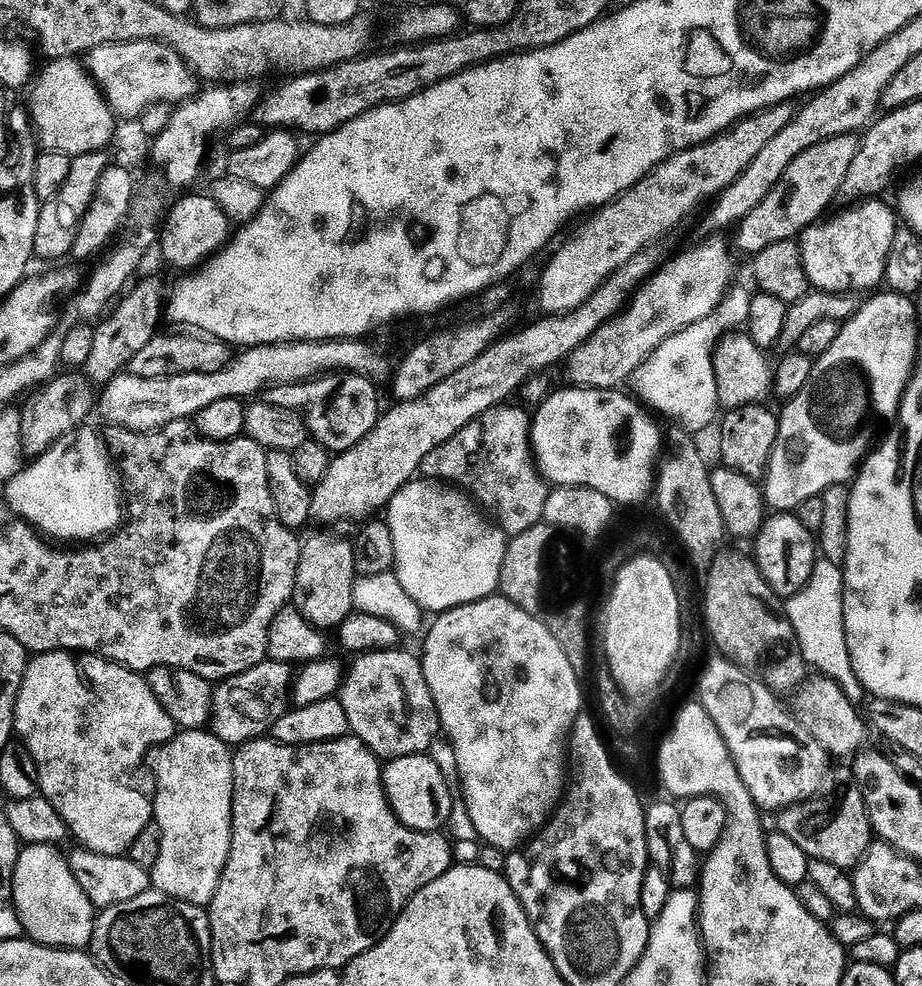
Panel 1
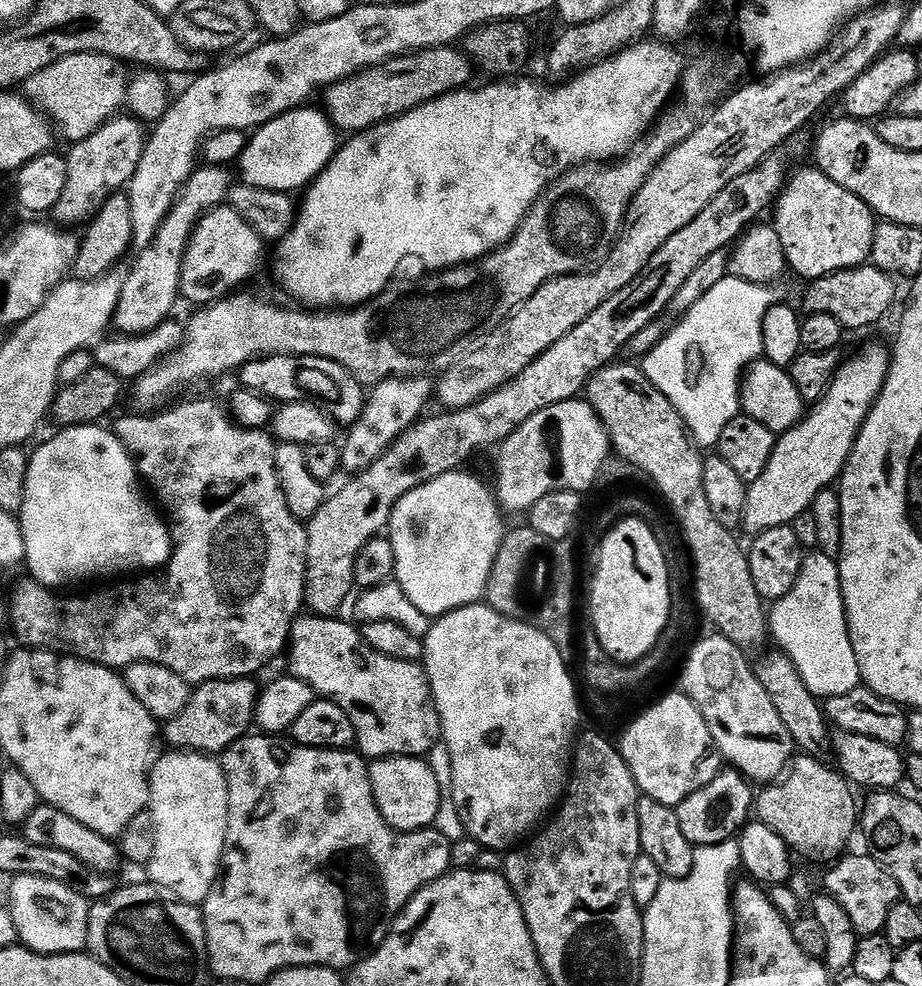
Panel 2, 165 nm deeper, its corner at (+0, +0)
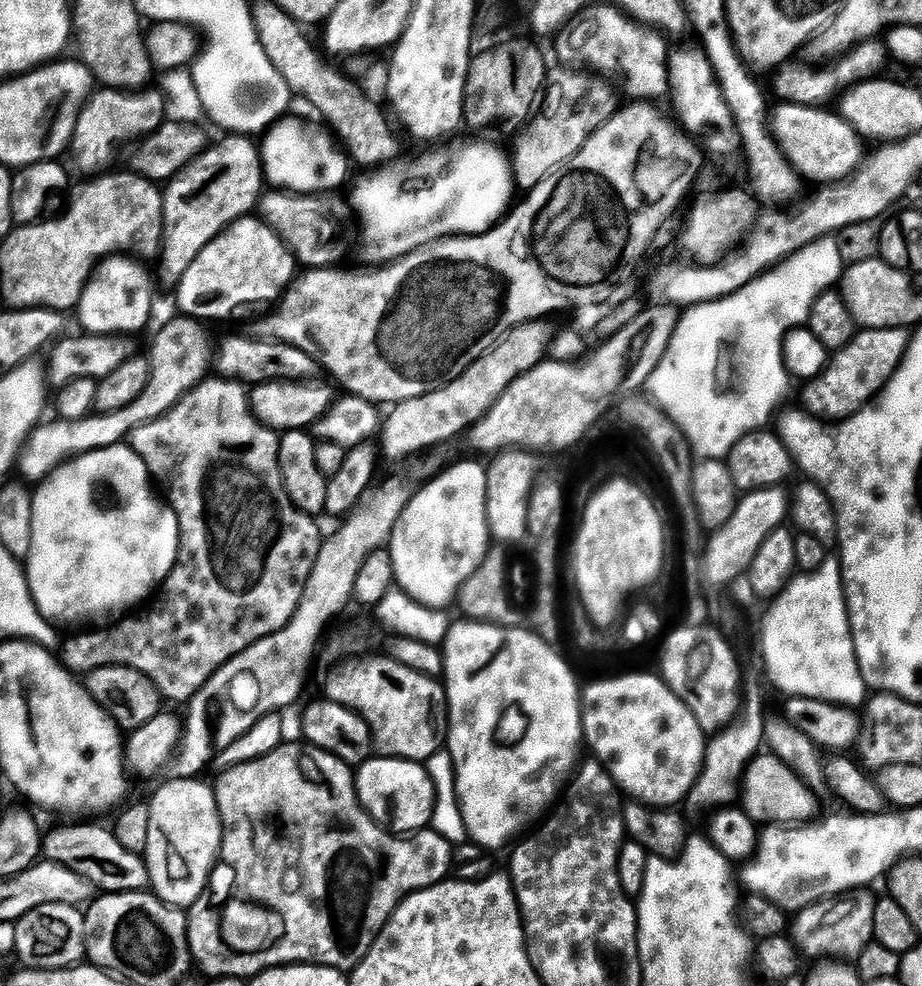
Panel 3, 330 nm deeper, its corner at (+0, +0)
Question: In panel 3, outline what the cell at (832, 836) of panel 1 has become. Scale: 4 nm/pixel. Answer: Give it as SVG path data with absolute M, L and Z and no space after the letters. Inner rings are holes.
M761 754L744 771L742 811L760 826L799 826L817 819L820 804L812 792L815 791L786 762Z

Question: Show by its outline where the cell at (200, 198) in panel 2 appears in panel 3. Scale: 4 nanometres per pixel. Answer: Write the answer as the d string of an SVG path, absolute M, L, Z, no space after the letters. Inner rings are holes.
M228 134L223 137L225 140L220 140L205 148L204 152L196 160L188 163L182 171L176 173L173 180L167 181L166 187L163 189L164 194L164 241L160 244L160 255L158 257L158 265L160 264L160 280L158 276L158 284L168 290L174 290L182 282L182 278L186 274L186 270L190 270L190 262L194 262L194 258L198 258L198 254L202 254L202 250L206 250L206 246L210 246L210 242L214 242L214 238L218 238L218 234L225 232L235 220L243 220L249 215L248 212L257 207L260 202L260 197L266 188L264 179L264 166L260 163L260 150L249 137L239 134Z

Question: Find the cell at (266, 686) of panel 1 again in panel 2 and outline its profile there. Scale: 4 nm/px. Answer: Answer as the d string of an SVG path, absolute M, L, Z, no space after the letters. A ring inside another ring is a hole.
M252 678L239 680L211 680L199 685L193 691L190 702L186 702L186 710L178 714L173 720L167 721L162 728L162 740L169 745L169 749L177 752L202 752L205 754L223 754L234 743L249 735L256 723L256 702L258 699L257 681Z

